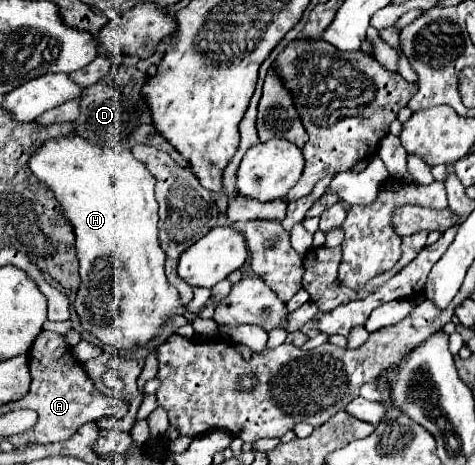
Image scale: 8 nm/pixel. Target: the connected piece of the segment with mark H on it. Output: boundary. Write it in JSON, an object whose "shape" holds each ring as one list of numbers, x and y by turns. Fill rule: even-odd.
{"shape":[[77,132,49,138,31,154,29,168,35,178,55,194,61,214,67,216,77,236,81,286,77,290,75,310,81,318,83,330,89,330,103,344,111,344,117,352,135,348,157,336,163,322,173,314,181,314,185,308,181,306,179,292,169,284,169,280,165,280,165,252,159,244,157,230,155,180,149,168,145,168,131,150,101,148]]}

